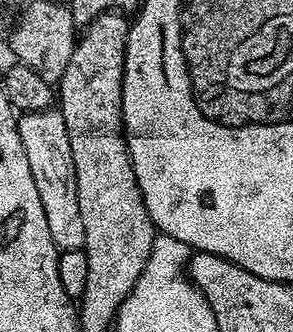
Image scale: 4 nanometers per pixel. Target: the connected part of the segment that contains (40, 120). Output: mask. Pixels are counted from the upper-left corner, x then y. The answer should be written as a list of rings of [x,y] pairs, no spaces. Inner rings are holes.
[[[48,109],[28,111],[20,114],[18,120],[21,145],[25,145],[25,157],[29,157],[29,173],[33,173],[41,206],[45,208],[49,237],[53,237],[60,251],[82,251],[85,245],[85,224],[81,221],[73,149],[69,149],[69,129],[65,129],[65,117],[58,109]]]

